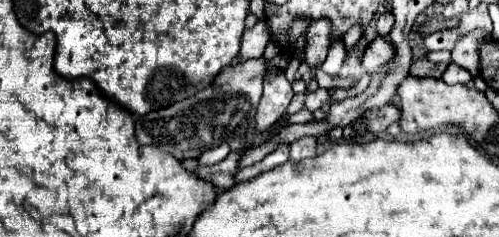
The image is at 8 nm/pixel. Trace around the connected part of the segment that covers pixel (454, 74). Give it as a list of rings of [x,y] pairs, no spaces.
[[[450,63],[448,65],[448,69],[444,71],[444,75],[442,75],[442,81],[446,81],[446,83],[470,83],[472,81],[472,75],[464,69],[464,67],[458,67],[456,63]]]

